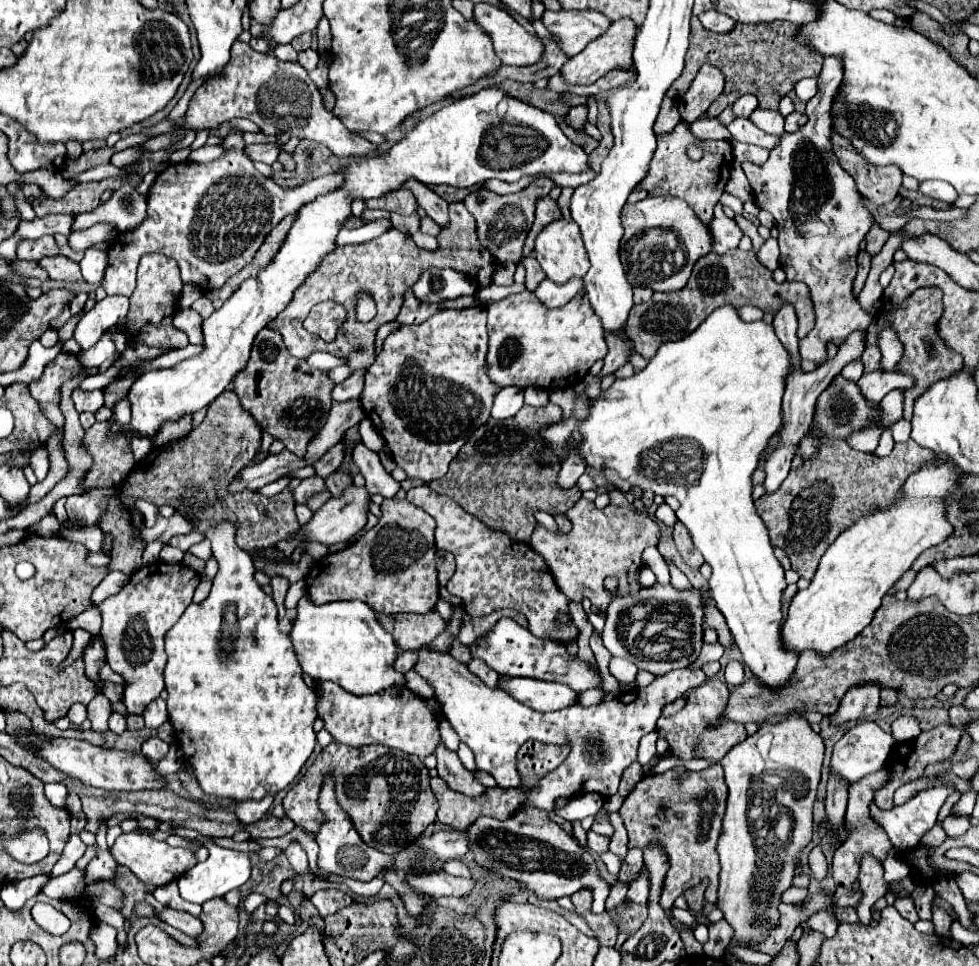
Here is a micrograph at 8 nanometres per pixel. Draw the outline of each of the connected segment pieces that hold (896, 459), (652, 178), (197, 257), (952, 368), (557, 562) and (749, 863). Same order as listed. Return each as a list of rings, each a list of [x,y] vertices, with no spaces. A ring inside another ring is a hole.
[[[829,439],[823,443],[815,459],[805,461],[799,469],[791,469],[779,491],[765,493],[757,501],[757,511],[767,525],[771,545],[781,547],[787,553],[791,567],[799,577],[811,579],[823,551],[833,543],[833,539],[837,539],[837,535],[851,527],[859,517],[889,509],[909,479],[907,475],[925,467],[931,457],[935,457],[935,453],[919,447],[913,439],[895,443],[887,457],[863,453],[843,441]]]
[[[679,123],[671,133],[659,135],[657,137],[657,151],[649,163],[649,171],[647,177],[643,179],[643,183],[639,183],[631,195],[629,201],[641,201],[645,197],[655,197],[655,195],[673,195],[679,197],[683,201],[687,201],[687,205],[695,211],[695,215],[699,215],[699,219],[707,225],[711,221],[713,209],[721,199],[723,187],[729,181],[731,175],[731,167],[733,167],[733,147],[729,141],[701,141],[695,139],[689,131],[687,123]],[[691,145],[697,145],[703,151],[703,157],[699,161],[693,161],[687,155],[687,149]]]
[[[239,131],[227,135],[223,145],[227,153],[207,165],[179,163],[157,175],[147,193],[147,221],[135,231],[115,237],[115,243],[107,251],[109,267],[103,279],[107,295],[129,297],[133,293],[137,263],[145,253],[173,257],[183,271],[183,283],[195,283],[207,291],[221,287],[231,275],[253,263],[263,239],[285,215],[295,213],[303,203],[323,193],[341,189],[345,181],[343,173],[323,175],[295,187],[293,197],[257,173],[251,159],[243,155],[245,143]]]
[[[921,287],[907,299],[907,303],[903,303],[903,307],[899,307],[899,311],[891,313],[891,317],[889,317],[889,321],[893,323],[895,331],[899,331],[899,337],[903,339],[903,345],[905,345],[903,371],[907,375],[913,375],[917,381],[917,385],[913,389],[905,389],[903,419],[907,419],[907,421],[913,417],[913,405],[915,405],[915,399],[919,397],[917,391],[927,391],[933,383],[953,377],[963,367],[963,359],[959,355],[955,355],[953,351],[945,349],[943,341],[935,335],[935,323],[939,321],[939,315],[943,313],[941,297],[943,297],[943,293],[939,289]]]
[[[579,499],[565,515],[573,523],[571,533],[553,535],[543,525],[537,525],[531,537],[531,547],[545,559],[555,581],[561,585],[563,593],[569,599],[581,601],[583,597],[587,597],[593,603],[593,607],[597,607],[599,615],[605,617],[607,607],[615,599],[615,595],[631,595],[641,589],[639,583],[641,553],[645,547],[657,545],[659,527],[651,517],[635,513],[633,509],[623,509],[615,505],[597,509],[587,499]],[[601,527],[607,527],[607,531],[605,529],[601,531]],[[607,575],[617,577],[619,581],[617,593],[605,589],[603,581]]]
[[[789,711],[787,719],[779,723],[759,723],[755,735],[747,737],[721,759],[729,797],[717,843],[721,873],[715,907],[731,923],[737,945],[749,945],[765,935],[765,927],[777,917],[781,893],[791,887],[791,879],[801,867],[801,851],[811,843],[813,835],[813,801],[823,753],[823,739],[811,729],[809,721],[799,711]],[[783,817],[793,821],[789,839],[779,839],[775,833]],[[759,913],[765,915],[765,921],[757,925],[753,919]]]

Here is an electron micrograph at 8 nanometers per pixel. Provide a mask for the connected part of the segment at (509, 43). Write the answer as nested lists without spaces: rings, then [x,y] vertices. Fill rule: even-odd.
[[[477,3],[473,21],[491,37],[495,55],[505,65],[531,65],[541,59],[541,39],[533,37],[523,25],[495,5]]]

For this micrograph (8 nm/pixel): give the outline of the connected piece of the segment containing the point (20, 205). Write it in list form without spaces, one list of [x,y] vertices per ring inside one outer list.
[[[18,191],[14,195],[14,202],[18,211],[21,213],[21,218],[26,221],[31,221],[36,217],[36,213],[33,210],[33,207],[24,197],[21,191]]]

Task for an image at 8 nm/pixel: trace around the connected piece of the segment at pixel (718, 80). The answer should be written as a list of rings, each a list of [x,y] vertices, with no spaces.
[[[705,63],[697,71],[693,83],[689,85],[687,93],[683,95],[683,101],[679,103],[679,115],[683,117],[683,121],[693,123],[701,115],[705,115],[709,105],[721,95],[723,87],[725,87],[723,73],[717,67]]]

